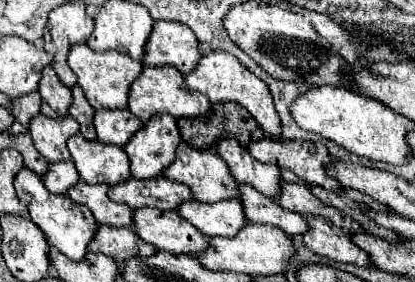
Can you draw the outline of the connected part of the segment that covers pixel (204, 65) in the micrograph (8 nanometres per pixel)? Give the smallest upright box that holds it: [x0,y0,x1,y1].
[184,53,282,141]

